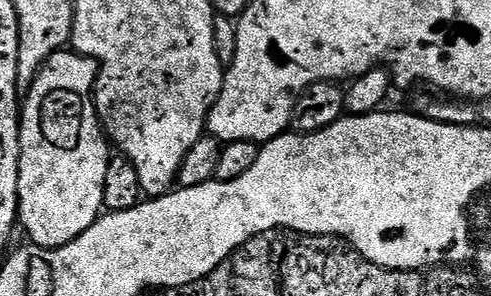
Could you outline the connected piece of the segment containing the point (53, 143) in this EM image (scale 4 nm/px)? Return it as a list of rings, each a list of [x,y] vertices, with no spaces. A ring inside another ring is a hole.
[[[71,49],[55,52],[43,67],[21,103],[19,120],[19,217],[18,222],[36,247],[64,247],[101,218],[104,210],[105,173],[113,157],[109,140],[95,111],[93,92],[97,64]]]

